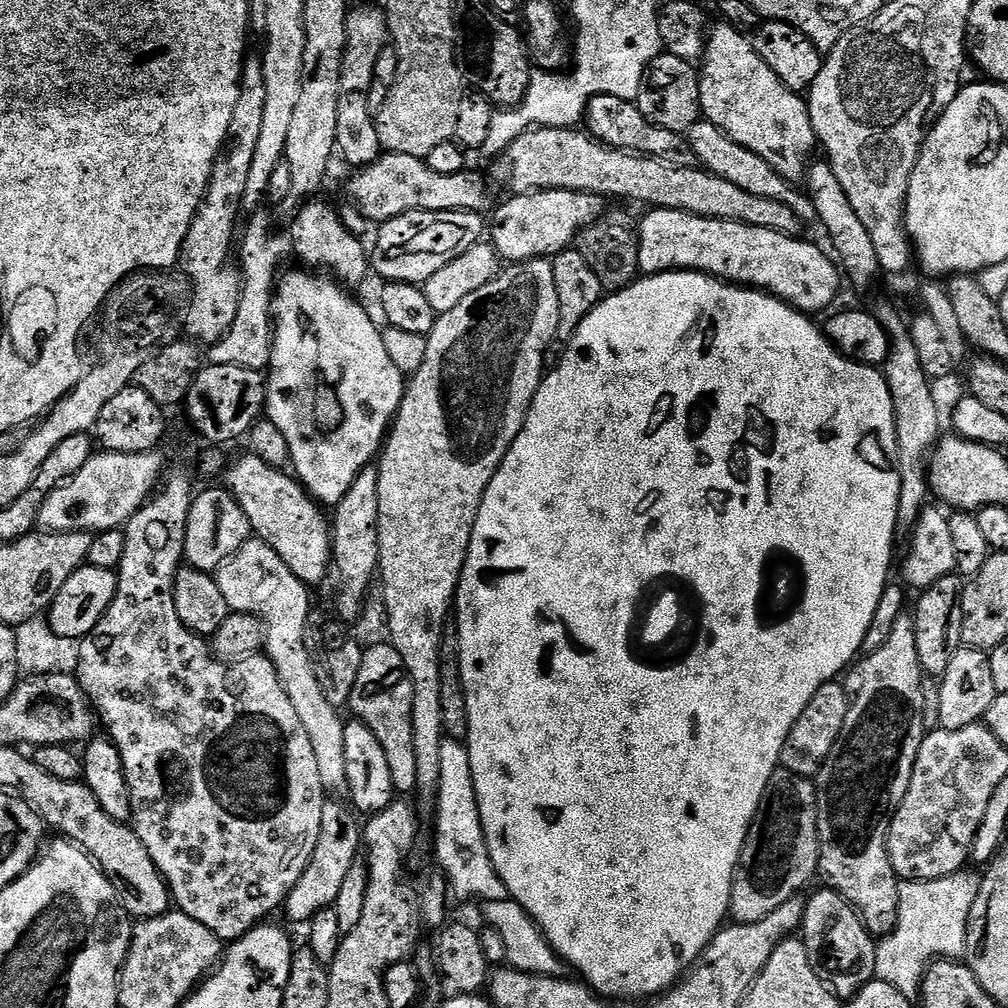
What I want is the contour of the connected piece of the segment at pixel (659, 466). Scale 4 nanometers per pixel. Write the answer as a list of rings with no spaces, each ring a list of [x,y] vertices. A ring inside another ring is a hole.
[[[663,272],[657,276],[644,276],[620,292],[605,295],[600,305],[586,314],[574,338],[563,349],[564,357],[560,365],[553,372],[551,369],[541,380],[526,422],[518,438],[514,438],[506,458],[498,466],[482,498],[482,506],[470,534],[470,546],[454,601],[454,628],[456,624],[455,631],[460,637],[460,683],[464,686],[468,715],[466,743],[486,846],[490,850],[494,870],[498,870],[498,878],[506,882],[509,897],[518,901],[526,914],[534,918],[565,965],[569,969],[577,968],[584,975],[581,976],[583,983],[597,996],[612,1002],[619,996],[624,1000],[640,1000],[643,996],[656,998],[667,993],[699,961],[717,932],[725,927],[732,906],[732,883],[736,881],[736,869],[740,867],[740,853],[744,851],[748,831],[752,829],[752,821],[760,810],[770,778],[781,767],[780,755],[790,730],[817,690],[823,684],[833,683],[839,677],[836,675],[861,655],[864,639],[878,610],[878,602],[890,583],[888,571],[892,568],[892,543],[896,540],[900,519],[902,490],[898,434],[890,386],[886,386],[886,378],[879,367],[860,364],[842,356],[824,335],[821,325],[816,325],[812,320],[815,319],[811,315],[799,312],[777,296],[718,280],[703,272]]]

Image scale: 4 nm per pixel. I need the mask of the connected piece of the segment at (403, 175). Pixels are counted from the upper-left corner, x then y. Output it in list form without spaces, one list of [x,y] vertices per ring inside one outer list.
[[[384,152],[376,163],[353,171],[351,175],[347,199],[357,204],[360,213],[376,226],[411,212],[484,214],[493,207],[492,196],[484,189],[484,180],[478,173],[465,170],[458,174],[438,174],[430,170],[427,159],[410,154]]]

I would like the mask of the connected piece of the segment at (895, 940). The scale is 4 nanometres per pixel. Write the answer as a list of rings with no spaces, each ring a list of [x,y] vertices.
[[[969,870],[955,872],[953,876],[937,880],[905,880],[900,885],[899,922],[896,930],[879,941],[876,950],[876,979],[898,989],[903,996],[921,995],[924,974],[930,965],[941,958],[960,958],[968,951],[968,919],[978,898],[981,877]]]

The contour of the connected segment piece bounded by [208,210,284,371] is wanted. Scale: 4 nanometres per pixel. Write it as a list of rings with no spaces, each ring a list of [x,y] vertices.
[[[264,210],[257,211],[251,217],[252,225],[248,228],[248,241],[244,245],[241,243],[238,248],[238,260],[244,263],[242,267],[242,283],[244,289],[240,295],[238,304],[238,315],[234,318],[234,326],[224,335],[219,343],[211,345],[208,352],[209,363],[214,365],[234,365],[242,366],[244,369],[254,369],[263,371],[271,365],[272,361],[272,337],[274,335],[274,293],[281,275],[282,267],[280,263],[284,260],[284,248],[280,245],[280,240],[276,237],[276,232],[272,229],[272,220],[264,213]]]

